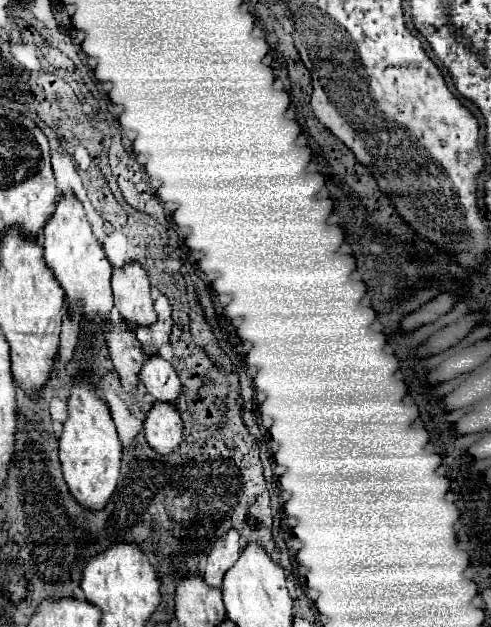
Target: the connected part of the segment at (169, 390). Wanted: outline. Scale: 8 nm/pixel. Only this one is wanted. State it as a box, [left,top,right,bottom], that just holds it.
[140,354,182,402]

